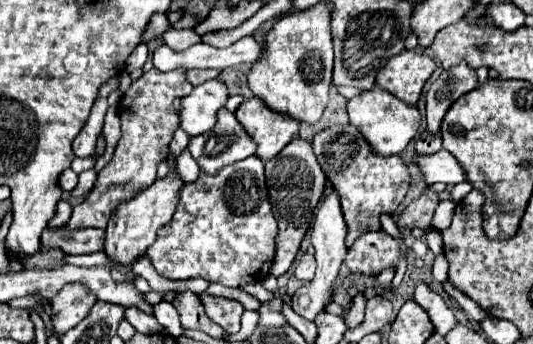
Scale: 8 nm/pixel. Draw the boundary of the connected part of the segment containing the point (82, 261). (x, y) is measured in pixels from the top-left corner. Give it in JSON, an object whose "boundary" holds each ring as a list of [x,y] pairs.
{"boundary":[[[104,251],[100,253],[90,253],[90,255],[66,255],[64,263],[68,265],[78,265],[78,267],[92,267],[92,265],[108,265],[114,269],[110,259],[106,259]]]}

